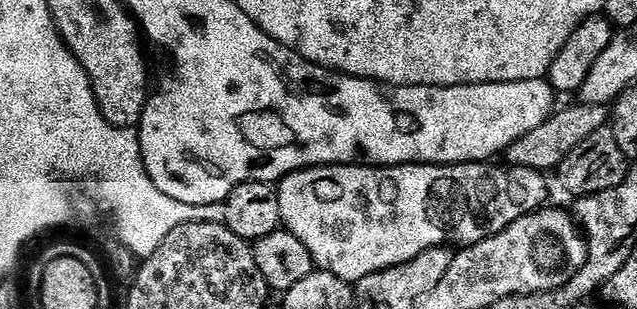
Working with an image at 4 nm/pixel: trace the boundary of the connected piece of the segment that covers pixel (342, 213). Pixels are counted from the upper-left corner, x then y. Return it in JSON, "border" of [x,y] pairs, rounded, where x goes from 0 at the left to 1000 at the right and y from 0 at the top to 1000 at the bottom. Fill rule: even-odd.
{"border":[[[771,524],[765,528],[706,528],[702,534],[686,534],[681,528],[639,528],[623,540],[587,540],[582,534],[567,534],[564,528],[524,528],[520,540],[484,540],[479,553],[465,553],[460,566],[441,579],[438,631],[443,663],[444,731],[454,748],[460,748],[480,793],[480,806],[490,822],[498,867],[516,877],[534,903],[554,922],[564,919],[565,906],[581,896],[581,883],[593,883],[600,871],[612,871],[619,858],[631,858],[637,845],[647,845],[669,806],[681,806],[699,793],[739,793],[755,786],[772,761],[788,754],[801,728],[807,728],[819,702],[834,696],[837,683],[846,683],[856,667],[860,644],[860,592],[849,557],[832,547],[827,534],[816,540],[772,540]]]}

